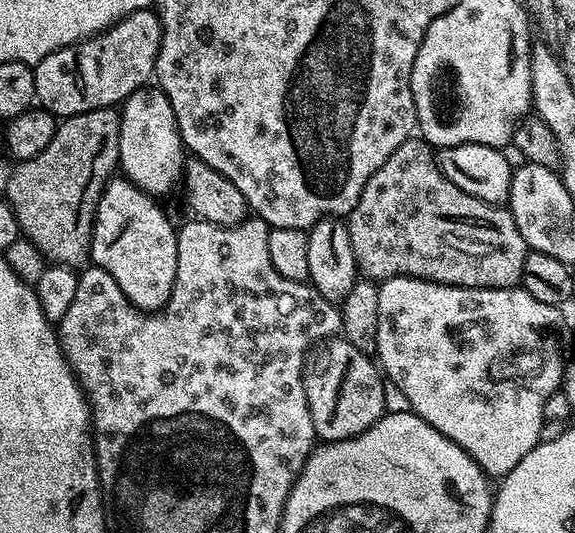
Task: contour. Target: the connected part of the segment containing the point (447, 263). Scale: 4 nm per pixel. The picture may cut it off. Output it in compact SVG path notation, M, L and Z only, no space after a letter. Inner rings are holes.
M412 136L380 164L378 171L364 184L360 200L348 215L352 252L357 273L366 280L408 276L429 282L464 288L517 287L528 253L524 236L505 205L493 206L452 184L438 167L438 159L429 142Z

